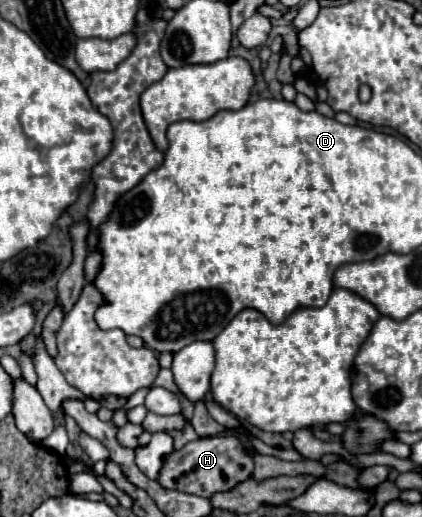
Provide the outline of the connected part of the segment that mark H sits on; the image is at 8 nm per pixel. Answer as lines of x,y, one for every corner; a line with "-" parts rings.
238,435
200,437
196,441
186,443
180,451
174,451
166,459
158,483
164,489
176,489
198,497
212,497
220,491
230,491
238,483
250,479
252,471
254,471
254,459

